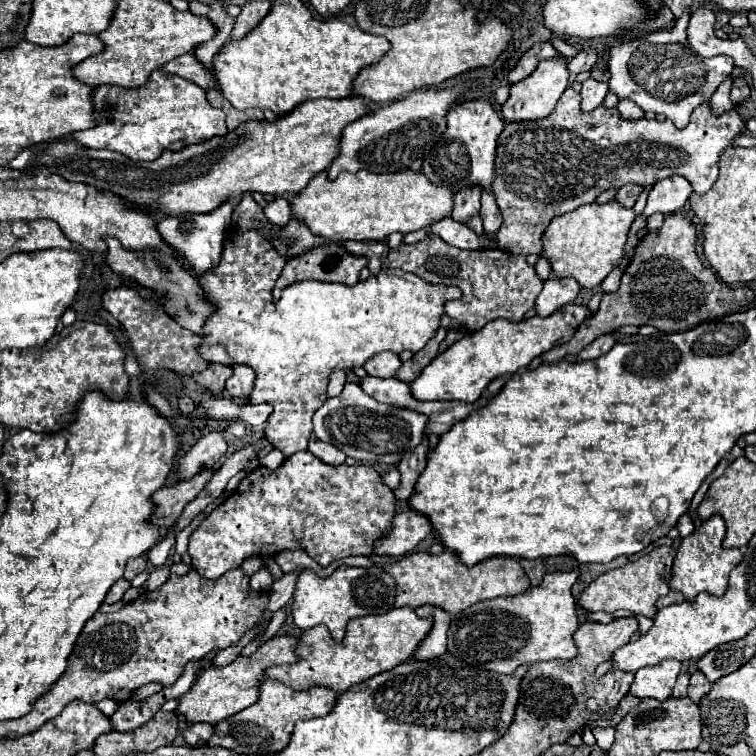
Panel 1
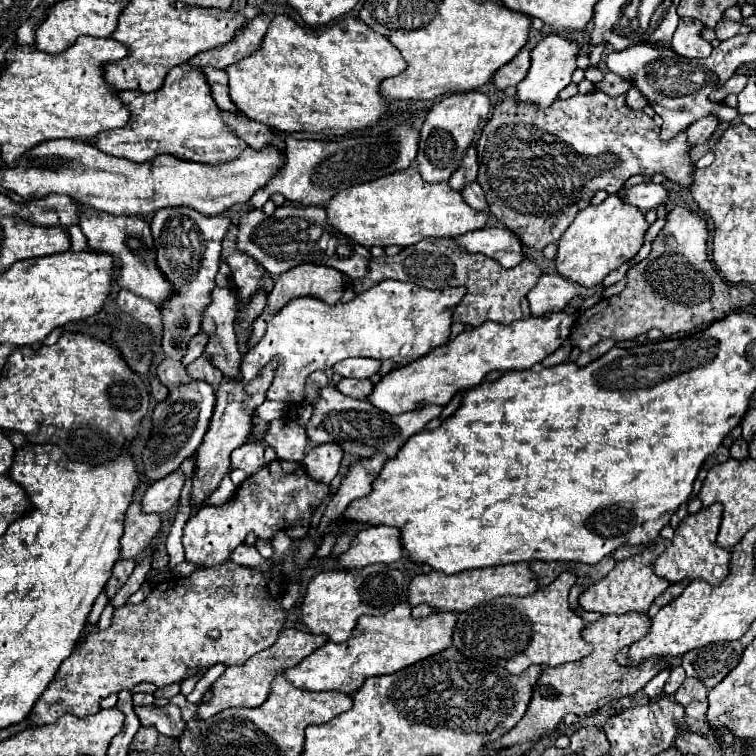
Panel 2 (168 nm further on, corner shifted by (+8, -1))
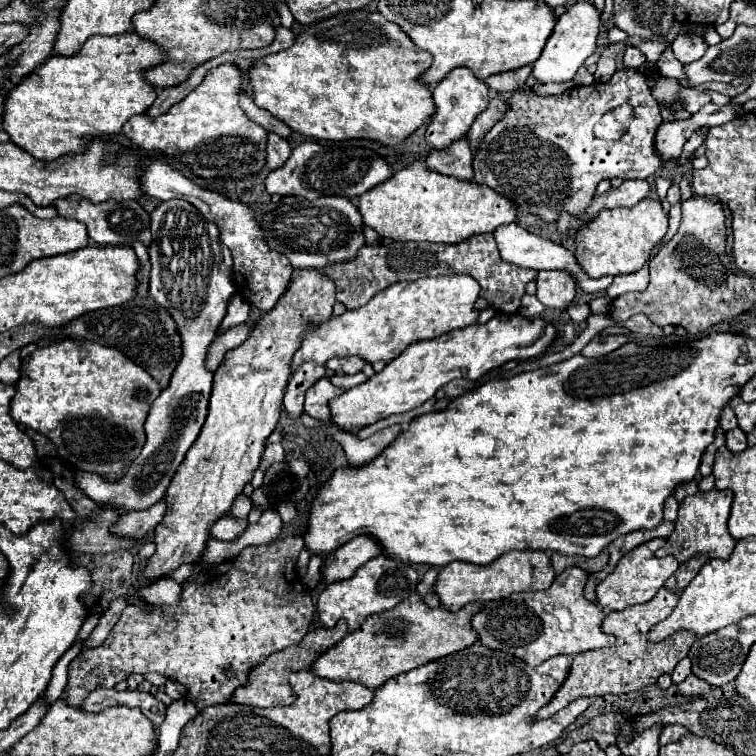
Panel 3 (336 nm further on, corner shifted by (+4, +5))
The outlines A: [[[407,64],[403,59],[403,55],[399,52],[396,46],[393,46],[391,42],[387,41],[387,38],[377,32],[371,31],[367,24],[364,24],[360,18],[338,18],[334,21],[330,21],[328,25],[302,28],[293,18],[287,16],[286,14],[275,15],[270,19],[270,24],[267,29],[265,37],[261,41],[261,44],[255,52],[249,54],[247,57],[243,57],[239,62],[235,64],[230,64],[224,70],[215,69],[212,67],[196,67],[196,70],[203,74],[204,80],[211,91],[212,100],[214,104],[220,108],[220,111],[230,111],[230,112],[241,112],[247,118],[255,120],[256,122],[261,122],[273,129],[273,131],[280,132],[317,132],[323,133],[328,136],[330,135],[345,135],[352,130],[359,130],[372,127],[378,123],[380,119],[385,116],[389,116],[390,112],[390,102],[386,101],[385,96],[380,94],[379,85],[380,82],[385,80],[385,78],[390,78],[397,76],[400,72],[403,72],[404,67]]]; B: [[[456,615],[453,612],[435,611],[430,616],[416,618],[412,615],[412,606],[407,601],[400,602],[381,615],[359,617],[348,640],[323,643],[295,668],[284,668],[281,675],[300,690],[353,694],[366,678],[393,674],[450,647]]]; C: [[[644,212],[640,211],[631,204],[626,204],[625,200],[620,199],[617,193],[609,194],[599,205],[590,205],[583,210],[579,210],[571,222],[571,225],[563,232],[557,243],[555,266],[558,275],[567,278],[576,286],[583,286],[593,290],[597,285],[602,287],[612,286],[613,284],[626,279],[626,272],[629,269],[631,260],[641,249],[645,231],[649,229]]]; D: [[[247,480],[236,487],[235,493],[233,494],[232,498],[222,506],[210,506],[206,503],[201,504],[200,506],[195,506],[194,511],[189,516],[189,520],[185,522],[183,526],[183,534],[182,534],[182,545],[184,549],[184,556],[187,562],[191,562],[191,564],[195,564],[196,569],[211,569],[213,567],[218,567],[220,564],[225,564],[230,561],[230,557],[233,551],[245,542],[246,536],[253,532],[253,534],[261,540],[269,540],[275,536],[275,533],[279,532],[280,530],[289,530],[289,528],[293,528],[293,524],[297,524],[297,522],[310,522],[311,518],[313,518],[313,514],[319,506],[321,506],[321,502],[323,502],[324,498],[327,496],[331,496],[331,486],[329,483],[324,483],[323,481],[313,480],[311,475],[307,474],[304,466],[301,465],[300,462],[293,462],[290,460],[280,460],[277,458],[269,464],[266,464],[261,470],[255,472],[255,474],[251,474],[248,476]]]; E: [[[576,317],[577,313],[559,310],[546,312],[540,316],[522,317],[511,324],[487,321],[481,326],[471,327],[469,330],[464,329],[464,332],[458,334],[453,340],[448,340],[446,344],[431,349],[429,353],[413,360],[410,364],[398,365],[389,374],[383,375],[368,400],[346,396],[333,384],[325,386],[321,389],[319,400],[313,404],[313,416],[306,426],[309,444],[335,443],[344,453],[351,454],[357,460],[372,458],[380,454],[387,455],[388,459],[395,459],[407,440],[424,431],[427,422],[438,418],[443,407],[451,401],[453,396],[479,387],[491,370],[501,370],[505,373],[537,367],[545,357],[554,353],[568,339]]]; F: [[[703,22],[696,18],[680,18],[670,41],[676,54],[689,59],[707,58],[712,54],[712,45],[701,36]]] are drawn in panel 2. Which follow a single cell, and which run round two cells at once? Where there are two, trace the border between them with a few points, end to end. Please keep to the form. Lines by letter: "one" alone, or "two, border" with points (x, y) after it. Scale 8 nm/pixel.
A: two, border (223, 71), (227, 76), (227, 94), (237, 110)
B: one
C: two, border (631, 259), (627, 259), (613, 269), (602, 280), (602, 284)
D: one
E: two, border (368, 400), (388, 414), (401, 413), (425, 404), (435, 404), (442, 407)
F: one

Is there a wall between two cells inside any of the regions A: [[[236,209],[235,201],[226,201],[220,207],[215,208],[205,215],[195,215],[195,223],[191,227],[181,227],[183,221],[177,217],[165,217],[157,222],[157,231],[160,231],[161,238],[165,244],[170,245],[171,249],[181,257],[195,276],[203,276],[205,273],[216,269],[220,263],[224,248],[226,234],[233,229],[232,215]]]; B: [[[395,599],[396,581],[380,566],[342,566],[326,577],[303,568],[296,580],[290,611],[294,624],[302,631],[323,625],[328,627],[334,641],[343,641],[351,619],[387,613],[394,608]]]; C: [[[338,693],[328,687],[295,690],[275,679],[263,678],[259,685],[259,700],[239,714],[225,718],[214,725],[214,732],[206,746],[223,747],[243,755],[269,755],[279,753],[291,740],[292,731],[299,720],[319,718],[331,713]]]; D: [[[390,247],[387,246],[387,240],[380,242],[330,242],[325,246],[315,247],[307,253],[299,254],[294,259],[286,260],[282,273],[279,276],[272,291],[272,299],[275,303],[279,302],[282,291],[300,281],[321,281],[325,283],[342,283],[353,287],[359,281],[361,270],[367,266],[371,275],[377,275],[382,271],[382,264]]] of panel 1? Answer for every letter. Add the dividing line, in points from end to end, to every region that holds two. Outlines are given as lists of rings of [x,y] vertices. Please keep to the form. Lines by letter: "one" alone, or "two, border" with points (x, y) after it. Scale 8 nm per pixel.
A: one
B: one
C: one
D: two, border (336, 243), (351, 254), (362, 255), (366, 259), (366, 265)

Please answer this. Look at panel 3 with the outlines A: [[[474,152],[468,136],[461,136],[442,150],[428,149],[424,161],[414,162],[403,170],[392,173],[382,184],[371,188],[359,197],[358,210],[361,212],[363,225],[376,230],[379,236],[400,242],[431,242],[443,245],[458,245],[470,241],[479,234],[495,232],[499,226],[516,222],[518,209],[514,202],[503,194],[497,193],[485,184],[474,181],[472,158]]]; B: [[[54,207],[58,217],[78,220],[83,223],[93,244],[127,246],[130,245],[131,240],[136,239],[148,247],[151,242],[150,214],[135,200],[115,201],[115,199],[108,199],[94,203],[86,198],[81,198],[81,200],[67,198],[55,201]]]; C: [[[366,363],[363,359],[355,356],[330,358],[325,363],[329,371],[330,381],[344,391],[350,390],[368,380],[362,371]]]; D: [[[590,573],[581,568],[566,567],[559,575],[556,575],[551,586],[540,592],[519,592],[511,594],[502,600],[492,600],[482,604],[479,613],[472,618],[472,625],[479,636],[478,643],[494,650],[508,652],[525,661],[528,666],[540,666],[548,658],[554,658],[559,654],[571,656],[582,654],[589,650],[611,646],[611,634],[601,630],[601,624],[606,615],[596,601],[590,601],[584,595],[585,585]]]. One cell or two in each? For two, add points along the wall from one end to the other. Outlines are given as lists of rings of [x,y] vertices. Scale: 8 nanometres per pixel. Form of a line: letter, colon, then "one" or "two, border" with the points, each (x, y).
A: two, border (424, 161), (424, 164), (429, 169), (473, 181)
B: one
C: two, border (360, 372), (358, 371), (353, 374), (329, 374)
D: one

